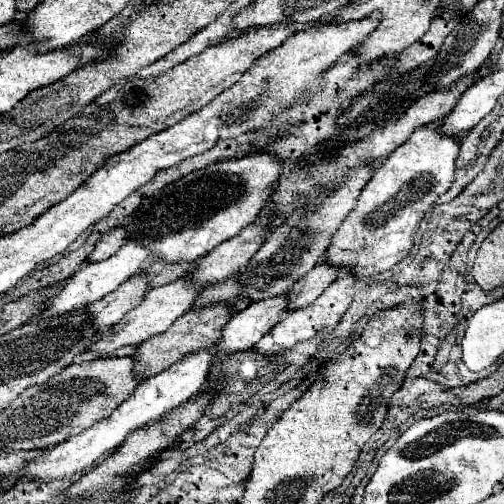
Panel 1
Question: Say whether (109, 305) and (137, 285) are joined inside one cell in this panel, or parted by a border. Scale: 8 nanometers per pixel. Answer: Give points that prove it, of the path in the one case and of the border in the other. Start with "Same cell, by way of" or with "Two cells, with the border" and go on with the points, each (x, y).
Same cell, by way of (113, 305)

